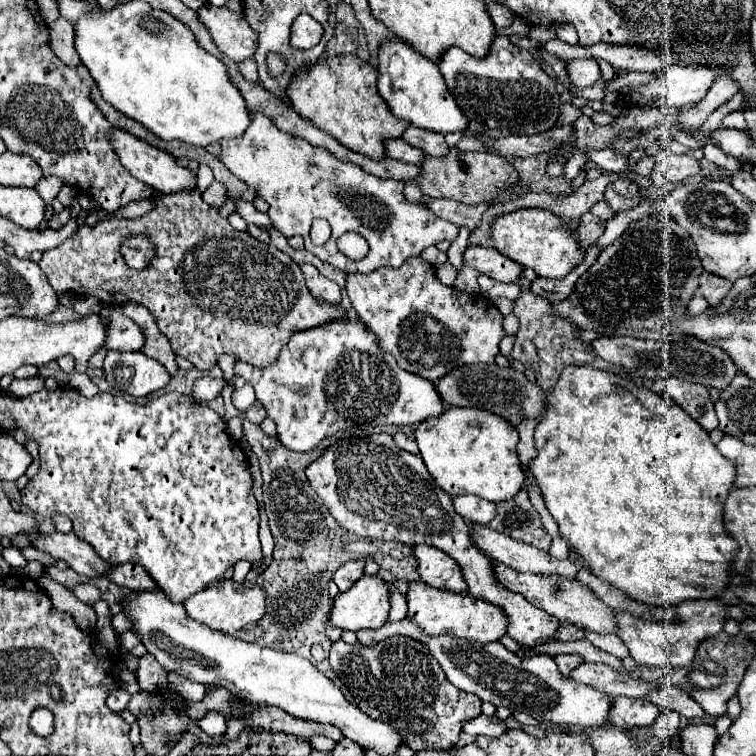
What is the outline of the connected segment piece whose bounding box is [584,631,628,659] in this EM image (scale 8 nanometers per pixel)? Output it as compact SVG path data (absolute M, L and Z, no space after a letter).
M584 631L584 637L598 649L618 657L618 659L626 659L628 657L628 647L622 643L622 639L618 639L616 635L598 635L594 631Z

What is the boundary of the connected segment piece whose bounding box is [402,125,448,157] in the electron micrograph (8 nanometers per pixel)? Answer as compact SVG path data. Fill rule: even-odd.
M410 125L410 127L404 131L402 139L404 139L406 143L422 149L424 153L434 155L434 157L442 157L442 155L448 153L448 145L446 145L446 141L444 141L444 135L432 133L432 131L426 131L426 129L418 129L418 127L414 127L414 125Z

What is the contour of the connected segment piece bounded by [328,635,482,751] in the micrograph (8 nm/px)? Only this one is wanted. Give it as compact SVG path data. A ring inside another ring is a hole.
M396 635L370 647L338 641L332 645L328 659L354 697L354 703L372 719L382 719L392 727L396 725L402 731L402 743L414 751L450 749L458 741L462 723L480 715L482 701L454 687L428 653L428 647L416 639ZM410 707L414 707L414 717L408 715Z

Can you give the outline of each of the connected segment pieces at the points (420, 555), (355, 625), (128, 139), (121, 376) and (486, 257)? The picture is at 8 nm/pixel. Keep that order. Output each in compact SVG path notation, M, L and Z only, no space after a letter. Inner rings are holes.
M414 545L412 551L416 555L418 575L424 583L454 593L466 591L466 583L460 573L460 567L452 557L430 545Z
M364 575L346 593L340 593L332 601L328 619L334 627L342 631L378 629L386 623L390 609L388 587L376 575Z
M114 127L112 133L110 133L110 141L112 141L114 151L120 157L120 163L136 179L140 179L142 183L158 189L158 193L176 193L176 191L182 191L182 189L194 189L196 187L196 179L190 173L190 169L184 169L184 167L176 165L176 161L174 161L172 155L168 155L168 153L164 153L160 149L154 149L148 143L142 143L138 139L134 139L134 135L130 135L128 131L122 131L122 129Z
M108 351L104 359L104 371L110 387L136 399L162 389L170 381L168 371L144 353Z
M468 245L462 259L464 259L464 265L502 283L514 283L520 279L520 273L522 273L522 267L518 263L514 263L512 259L506 259L494 247Z

